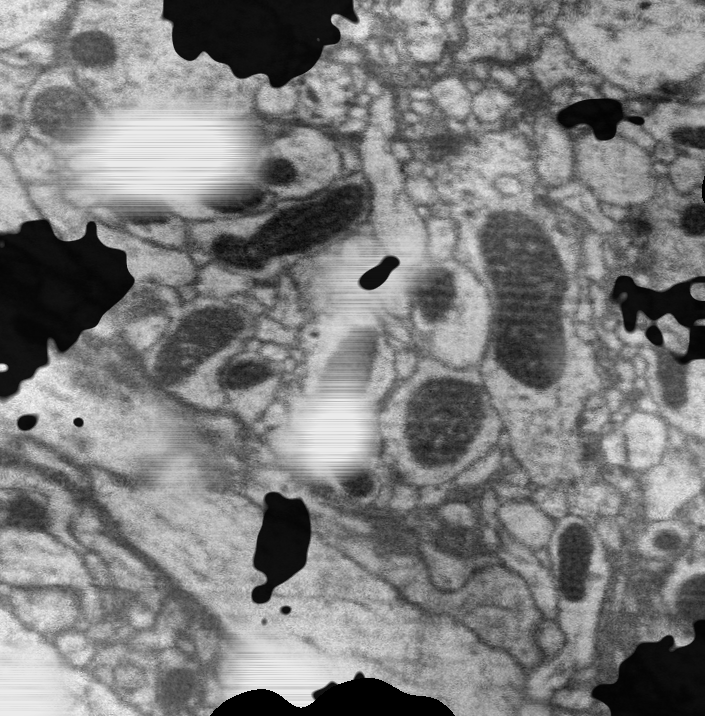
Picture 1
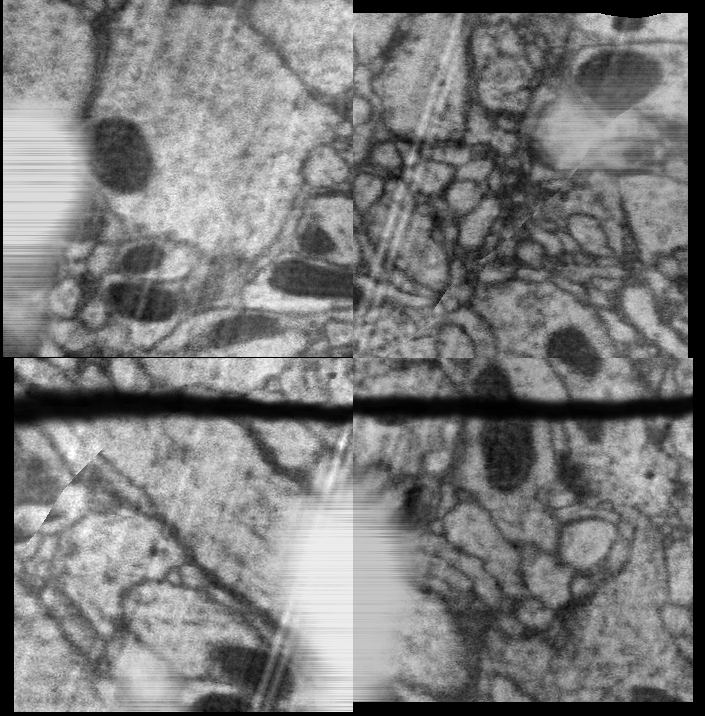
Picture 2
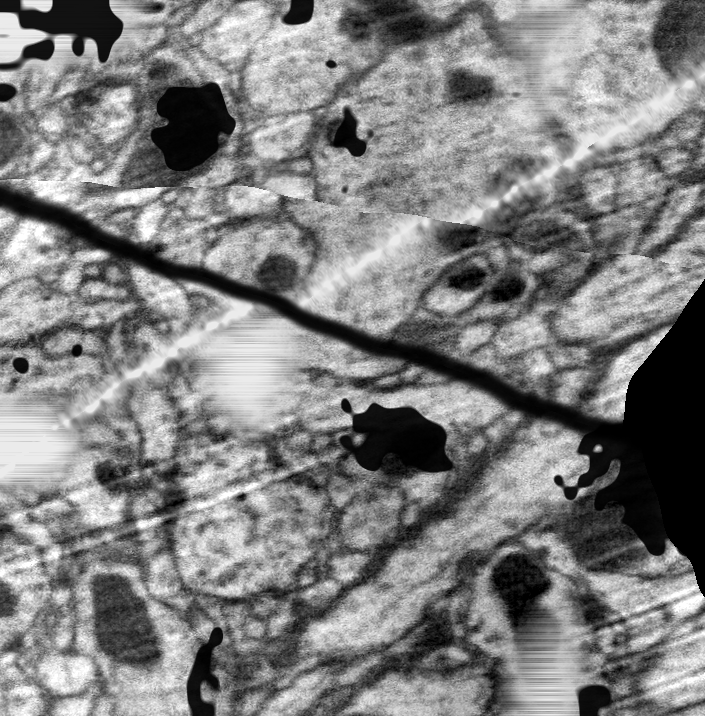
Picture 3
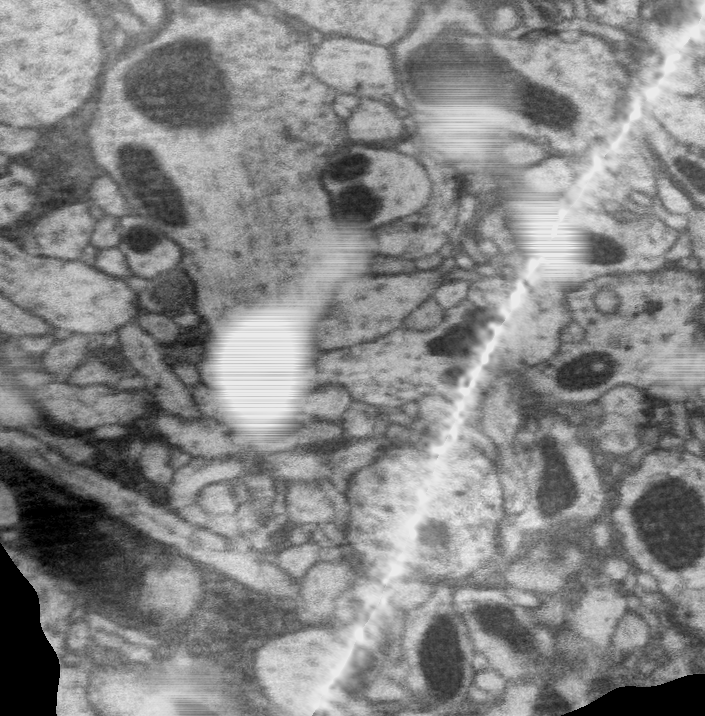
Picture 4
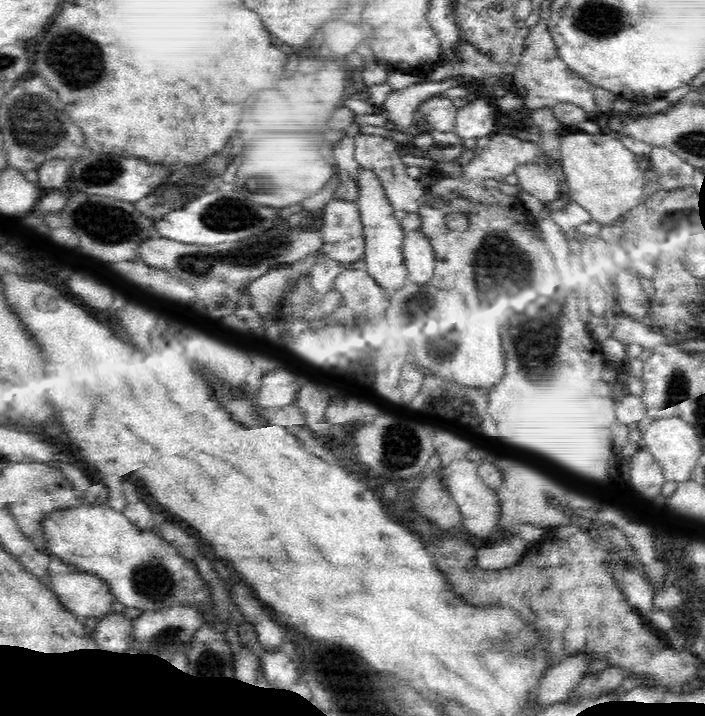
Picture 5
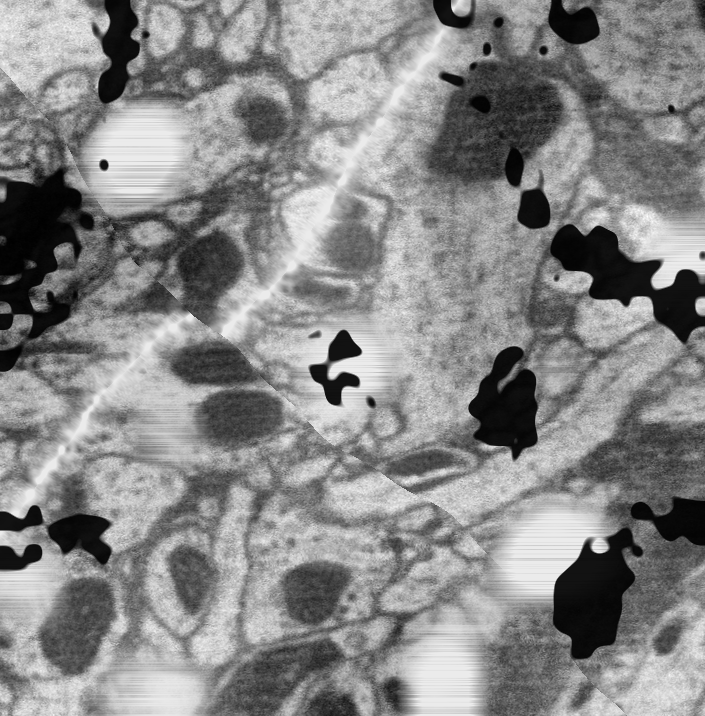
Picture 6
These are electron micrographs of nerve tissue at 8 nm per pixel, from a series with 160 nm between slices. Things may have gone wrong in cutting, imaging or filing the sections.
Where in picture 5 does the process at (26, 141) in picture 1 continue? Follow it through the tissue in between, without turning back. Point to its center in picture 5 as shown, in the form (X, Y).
(9, 192)

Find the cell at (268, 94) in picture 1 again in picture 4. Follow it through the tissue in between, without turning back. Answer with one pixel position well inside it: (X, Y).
(372, 120)

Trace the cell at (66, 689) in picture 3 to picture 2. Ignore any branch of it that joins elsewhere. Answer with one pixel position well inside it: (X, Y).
(589, 541)

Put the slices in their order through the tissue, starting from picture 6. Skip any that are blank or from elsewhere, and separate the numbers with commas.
6, 4, 3, 2, 5, 1

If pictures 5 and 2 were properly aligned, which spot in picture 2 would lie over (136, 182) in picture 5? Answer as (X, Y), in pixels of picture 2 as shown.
(193, 251)

